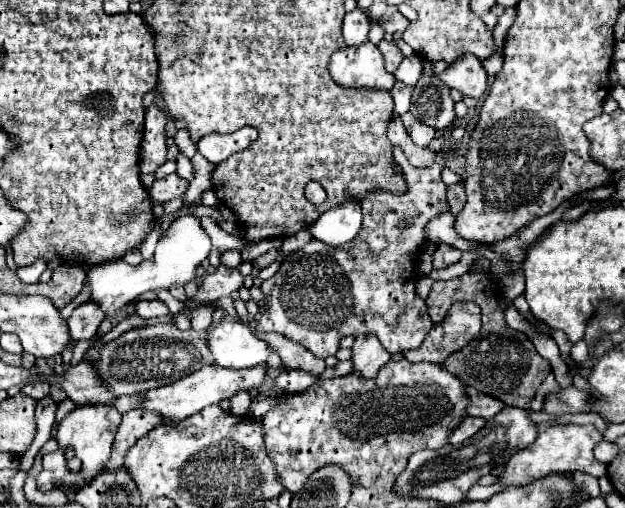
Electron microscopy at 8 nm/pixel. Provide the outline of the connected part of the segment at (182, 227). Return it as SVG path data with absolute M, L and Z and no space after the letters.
M185 214L163 232L161 240L157 242L153 260L143 260L138 266L129 265L122 259L93 266L87 274L87 284L91 288L89 302L97 304L105 316L113 316L147 290L169 288L171 284L189 282L195 276L195 268L209 256L209 250L211 240L204 228L201 228L201 219Z

